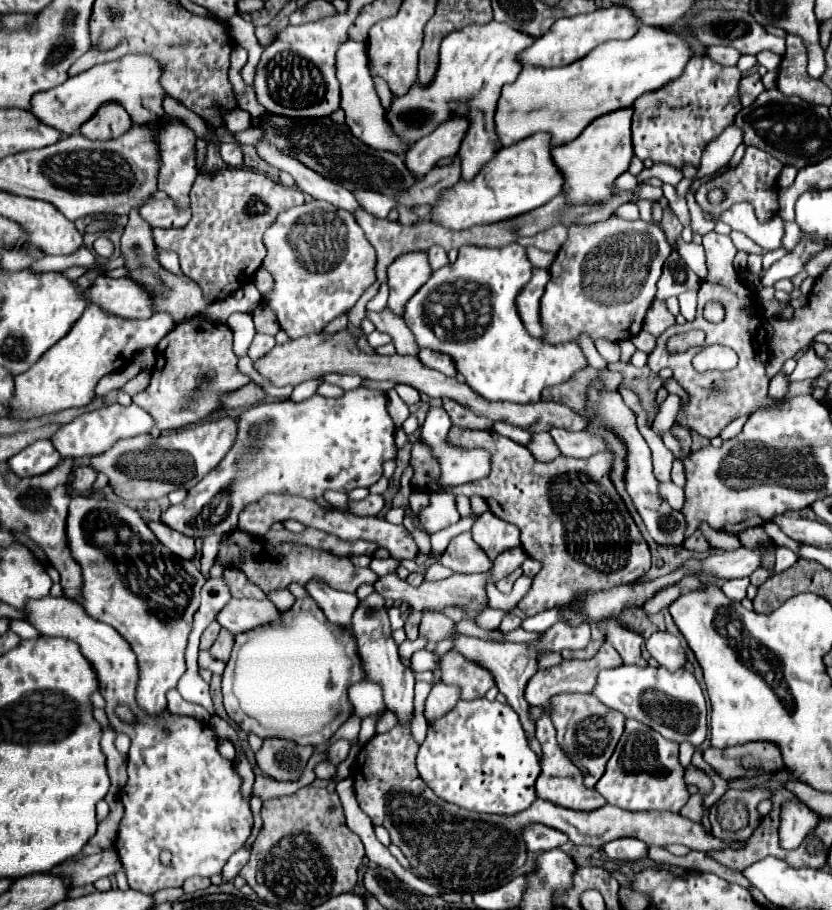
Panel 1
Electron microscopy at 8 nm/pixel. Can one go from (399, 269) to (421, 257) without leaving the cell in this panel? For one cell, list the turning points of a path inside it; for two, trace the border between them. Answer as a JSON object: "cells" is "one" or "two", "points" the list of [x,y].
{"cells":"one","points":[[410,263]]}

